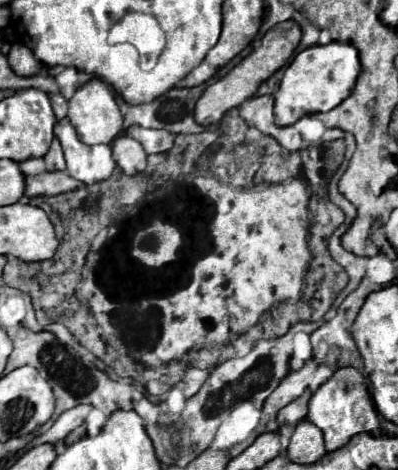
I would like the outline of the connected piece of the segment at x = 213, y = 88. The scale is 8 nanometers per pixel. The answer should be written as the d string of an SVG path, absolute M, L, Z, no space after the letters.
M283 21L279 25L275 25L273 29L269 29L265 33L265 37L261 39L261 47L257 47L251 55L247 55L235 69L231 69L223 79L219 79L217 83L209 85L203 95L199 97L197 105L195 105L195 121L199 125L215 125L221 121L221 117L233 109L239 107L243 101L247 101L249 97L255 95L255 91L259 89L259 85L263 81L267 81L277 69L281 69L293 55L293 51L297 49L301 41L301 29L295 21Z

